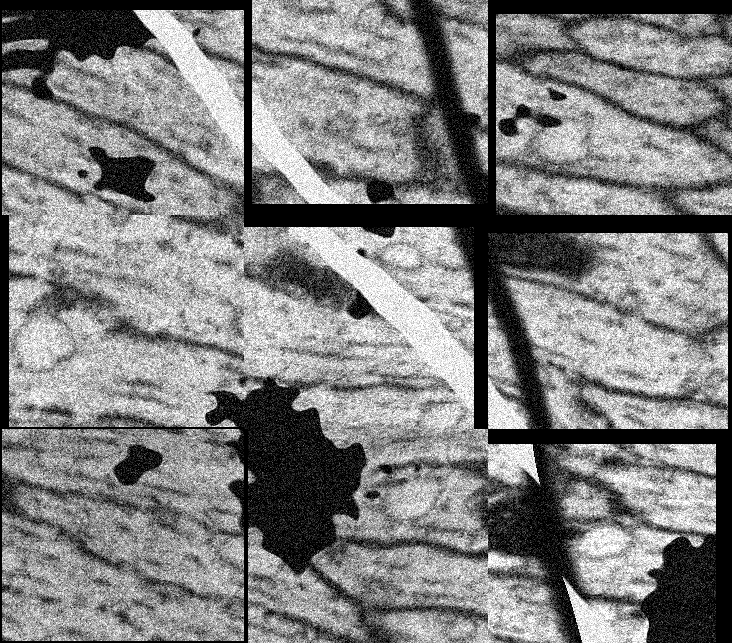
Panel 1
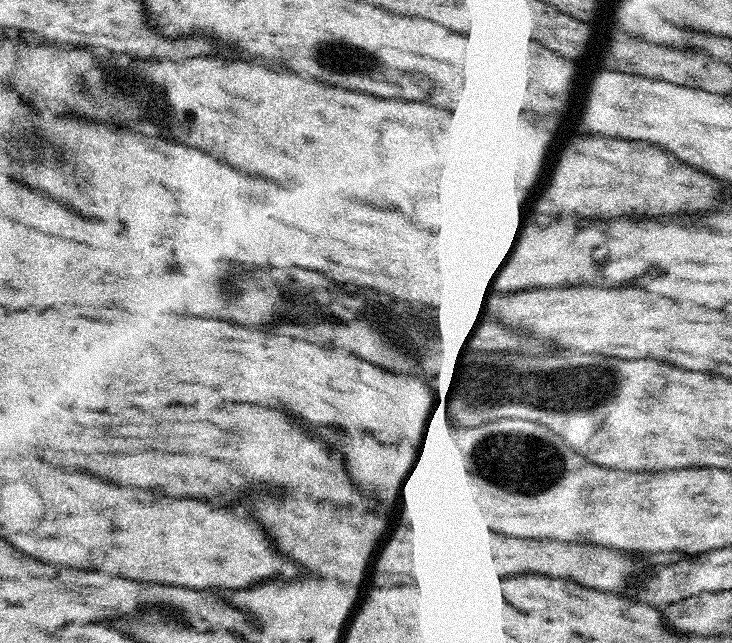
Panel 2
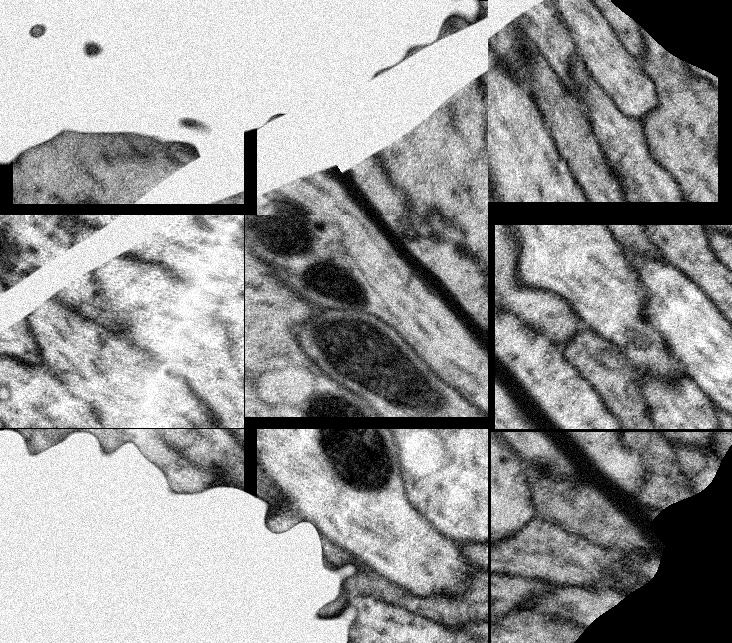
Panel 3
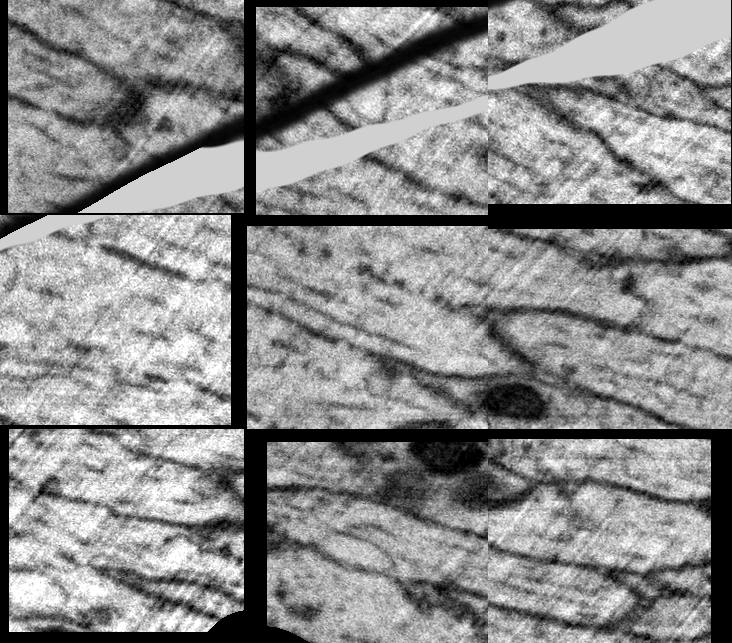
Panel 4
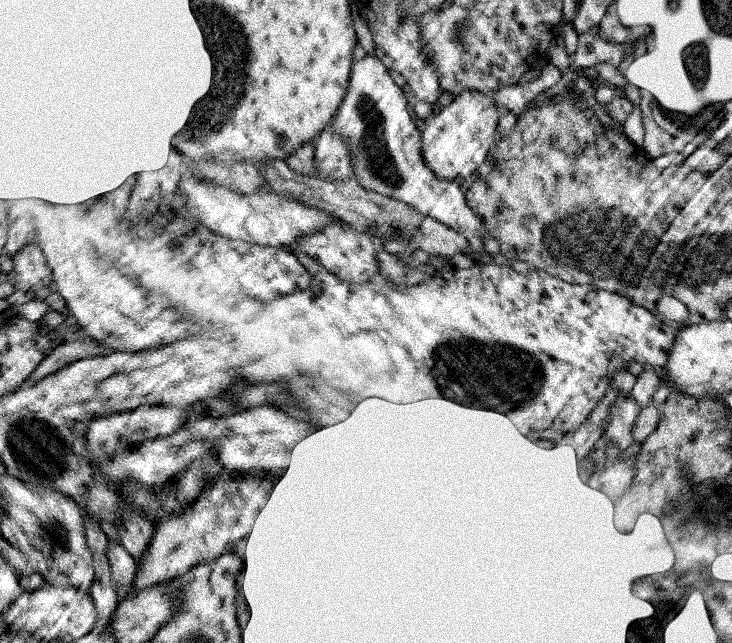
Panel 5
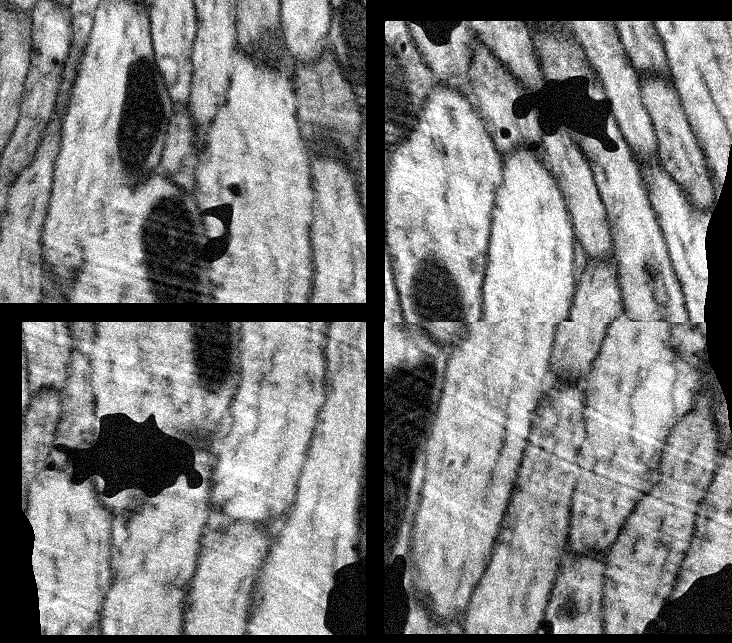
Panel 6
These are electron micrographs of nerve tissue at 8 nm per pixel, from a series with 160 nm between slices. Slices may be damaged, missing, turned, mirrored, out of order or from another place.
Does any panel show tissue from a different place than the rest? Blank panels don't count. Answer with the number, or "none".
5

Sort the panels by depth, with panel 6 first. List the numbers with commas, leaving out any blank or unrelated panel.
6, 3, 2, 4, 1

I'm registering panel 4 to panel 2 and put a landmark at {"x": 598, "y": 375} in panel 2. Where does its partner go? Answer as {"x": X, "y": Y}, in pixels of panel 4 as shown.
{"x": 500, "y": 383}

